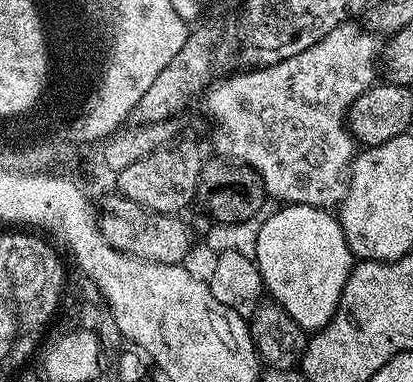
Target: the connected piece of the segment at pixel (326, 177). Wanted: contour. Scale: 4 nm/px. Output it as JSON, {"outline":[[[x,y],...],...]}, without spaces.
{"outline":[[[350,22],[341,24],[337,29],[332,30],[323,42],[315,42],[315,46],[311,46],[311,50],[303,50],[303,54],[295,54],[295,58],[287,58],[278,64],[272,64],[266,68],[250,67],[245,72],[237,72],[234,76],[225,76],[209,85],[204,93],[205,108],[209,111],[209,116],[213,119],[213,148],[218,157],[224,158],[230,162],[236,162],[245,165],[247,168],[259,174],[261,185],[265,188],[266,197],[273,196],[282,205],[286,204],[306,204],[307,206],[315,206],[316,208],[336,209],[341,203],[341,197],[345,195],[347,187],[347,177],[349,169],[355,159],[355,141],[352,133],[347,127],[347,117],[349,108],[360,95],[372,88],[377,76],[377,55],[382,55],[383,48],[377,45],[378,37],[369,30],[357,32],[356,23]]]}

